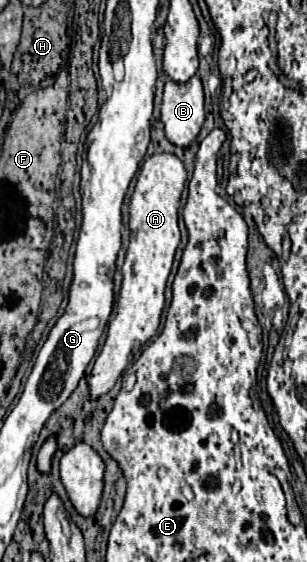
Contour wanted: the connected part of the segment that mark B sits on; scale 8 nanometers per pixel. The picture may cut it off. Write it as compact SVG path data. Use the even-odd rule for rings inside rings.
M196 75L184 85L166 81L162 123L166 139L176 147L188 147L198 137L204 123L204 93Z

